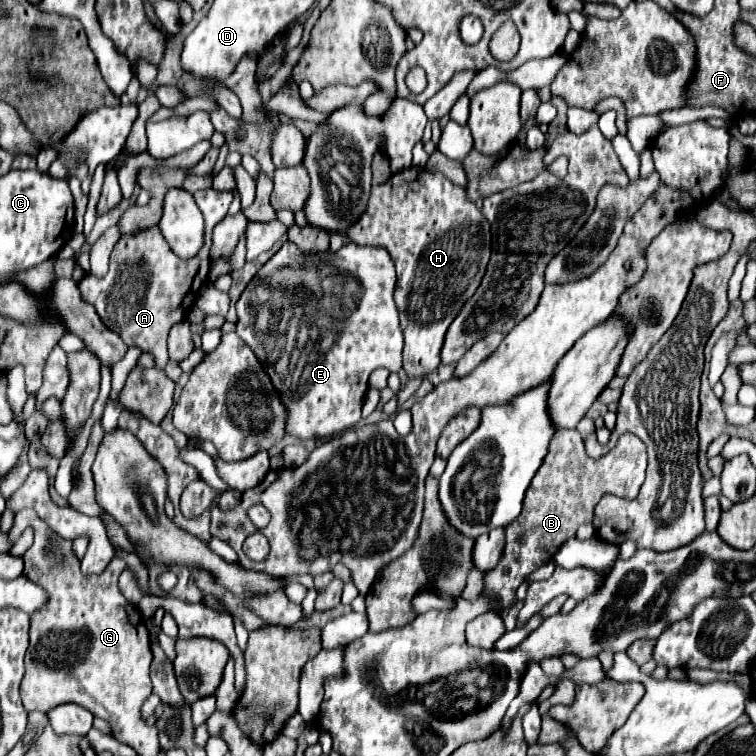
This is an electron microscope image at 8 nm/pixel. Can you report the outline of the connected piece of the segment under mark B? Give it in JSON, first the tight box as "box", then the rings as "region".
{"box":[485,429,645,609],"region":[[[559,429],[551,441],[549,455],[527,489],[519,519],[505,527],[505,551],[499,565],[485,573],[485,591],[499,595],[503,609],[511,607],[515,603],[515,591],[525,577],[533,569],[549,563],[559,547],[575,537],[581,523],[591,523],[593,507],[605,493],[635,499],[645,479],[645,467],[645,443],[639,443],[639,439],[631,433],[621,435],[607,455],[591,459],[585,453],[583,439],[577,429]]]}

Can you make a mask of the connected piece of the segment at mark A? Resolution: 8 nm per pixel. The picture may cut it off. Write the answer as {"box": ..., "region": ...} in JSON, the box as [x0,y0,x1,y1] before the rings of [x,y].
{"box":[79,189,233,369],"region":[[[201,189],[195,193],[195,201],[205,217],[207,225],[207,241],[197,257],[191,261],[179,259],[157,225],[139,229],[129,235],[121,235],[119,243],[111,253],[109,271],[105,277],[85,275],[79,283],[79,291],[87,303],[91,303],[101,317],[101,321],[111,329],[117,331],[119,337],[127,345],[141,347],[147,353],[155,355],[157,369],[165,369],[167,357],[167,333],[169,329],[183,321],[191,305],[195,303],[195,295],[199,295],[203,283],[209,277],[209,249],[211,249],[211,235],[213,227],[227,215],[233,195],[227,191],[215,189]]]}

